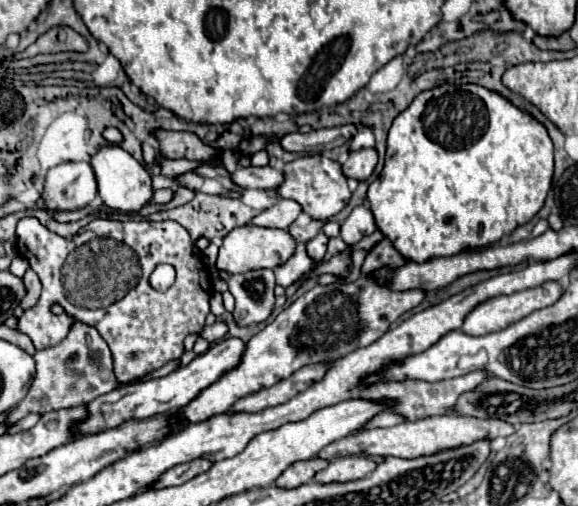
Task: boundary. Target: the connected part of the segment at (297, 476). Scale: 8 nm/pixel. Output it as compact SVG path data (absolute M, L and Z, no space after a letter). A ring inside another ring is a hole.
M310 458L306 462L296 462L294 466L288 466L276 478L276 486L278 488L298 488L298 486L310 482L314 478L314 474L324 470L326 466L328 466L328 462L322 462L320 458Z

